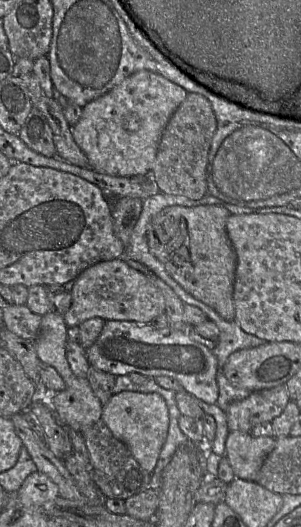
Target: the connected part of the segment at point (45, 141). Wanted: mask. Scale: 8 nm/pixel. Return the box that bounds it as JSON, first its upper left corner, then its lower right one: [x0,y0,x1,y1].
[18,106,56,157]

